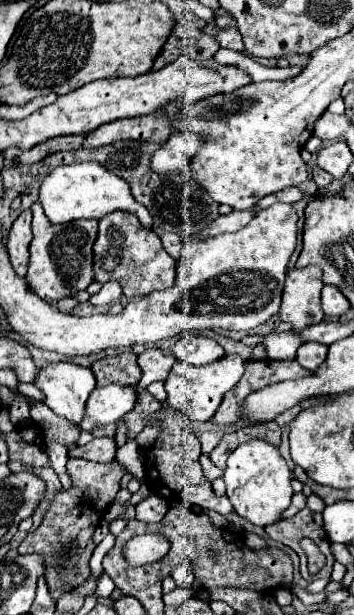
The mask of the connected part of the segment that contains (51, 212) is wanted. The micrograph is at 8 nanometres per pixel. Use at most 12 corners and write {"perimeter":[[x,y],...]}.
{"perimeter":[[93,161],[61,165],[41,183],[51,223],[101,219],[131,211],[129,183]]}

